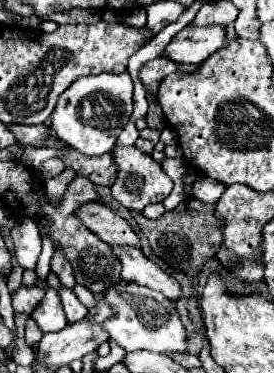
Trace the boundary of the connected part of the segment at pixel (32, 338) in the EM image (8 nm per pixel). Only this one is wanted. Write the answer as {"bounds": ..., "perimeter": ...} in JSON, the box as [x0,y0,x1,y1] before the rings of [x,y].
{"bounds":[25,318,43,348],"perimeter":[[[29,318],[29,320],[25,322],[25,342],[27,342],[27,346],[33,348],[33,344],[37,344],[41,336],[43,336],[43,332],[41,332],[39,326]]]}

